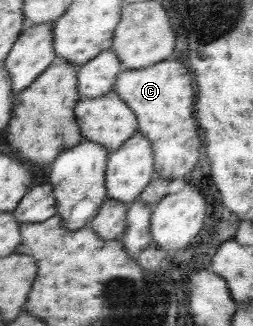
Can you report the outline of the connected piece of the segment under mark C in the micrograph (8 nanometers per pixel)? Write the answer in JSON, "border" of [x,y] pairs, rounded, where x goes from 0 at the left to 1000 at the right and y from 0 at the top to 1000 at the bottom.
{"border":[[[680,178],[577,212],[490,212],[462,230],[447,279],[530,350],[545,380],[542,405],[593,429],[609,466],[609,528],[664,555],[727,546],[743,528],[759,528],[783,497],[798,436],[767,362],[759,239],[727,196]]]}

